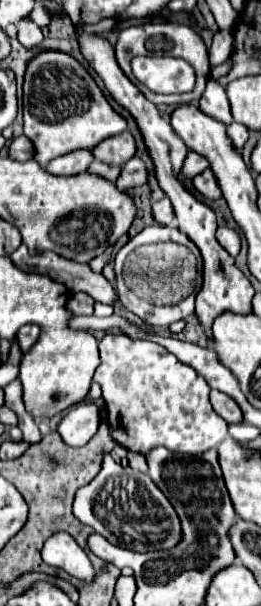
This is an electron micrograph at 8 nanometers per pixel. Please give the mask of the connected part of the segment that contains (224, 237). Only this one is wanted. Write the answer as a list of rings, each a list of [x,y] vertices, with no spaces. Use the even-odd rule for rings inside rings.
[[[223,226],[223,228],[217,230],[217,240],[221,242],[221,246],[223,246],[233,258],[239,254],[239,250],[241,250],[241,236],[239,236],[237,230]]]

